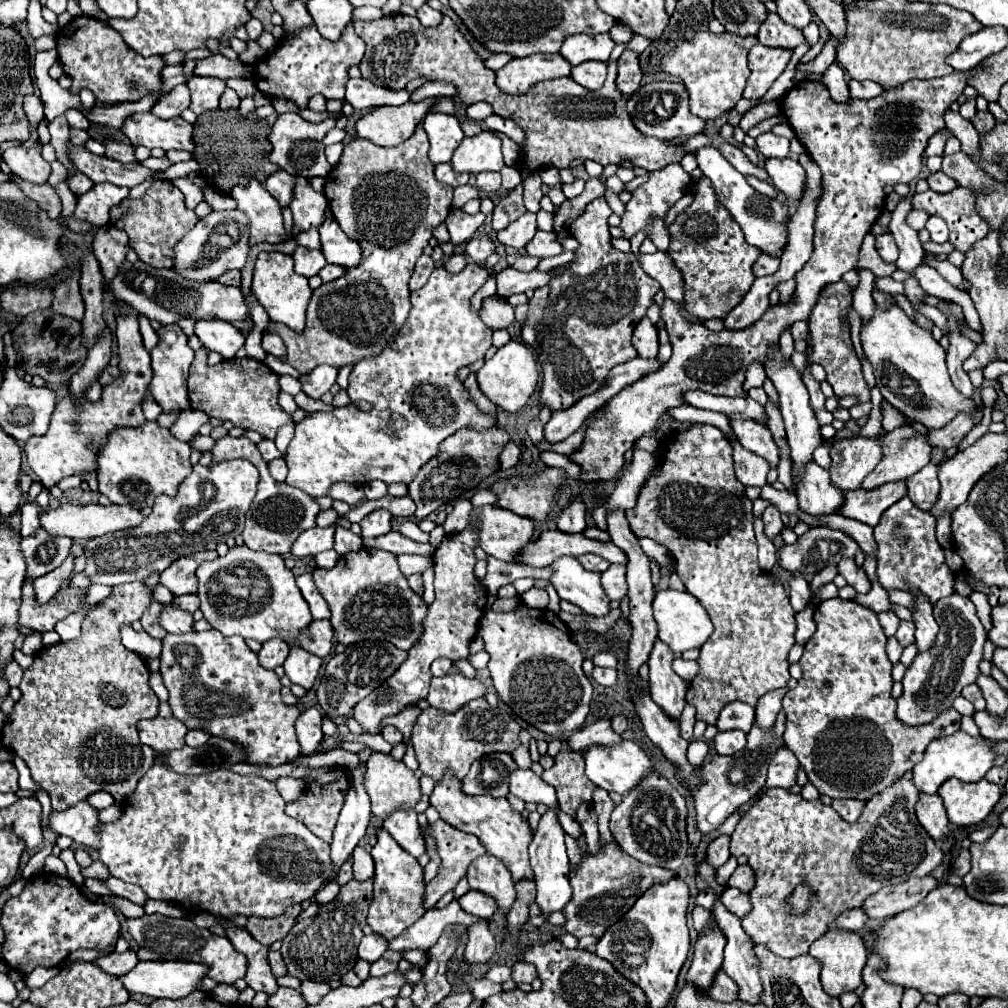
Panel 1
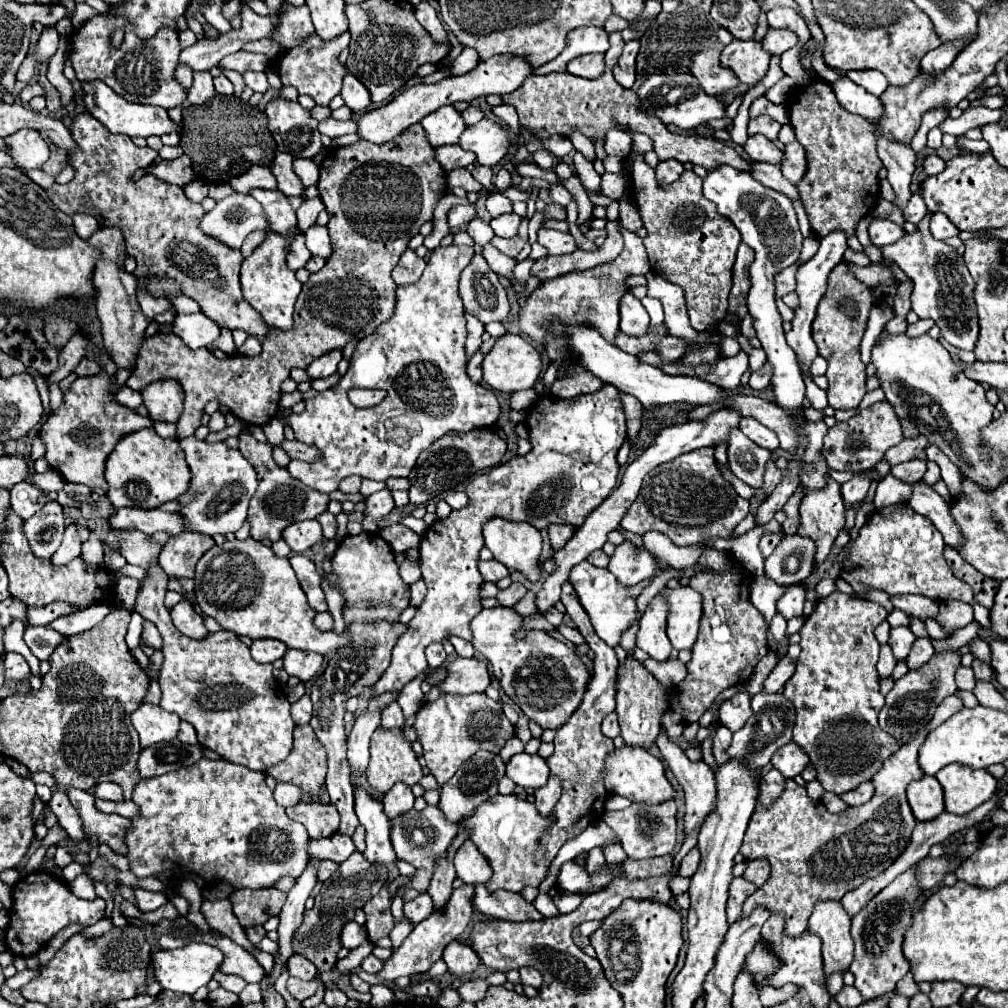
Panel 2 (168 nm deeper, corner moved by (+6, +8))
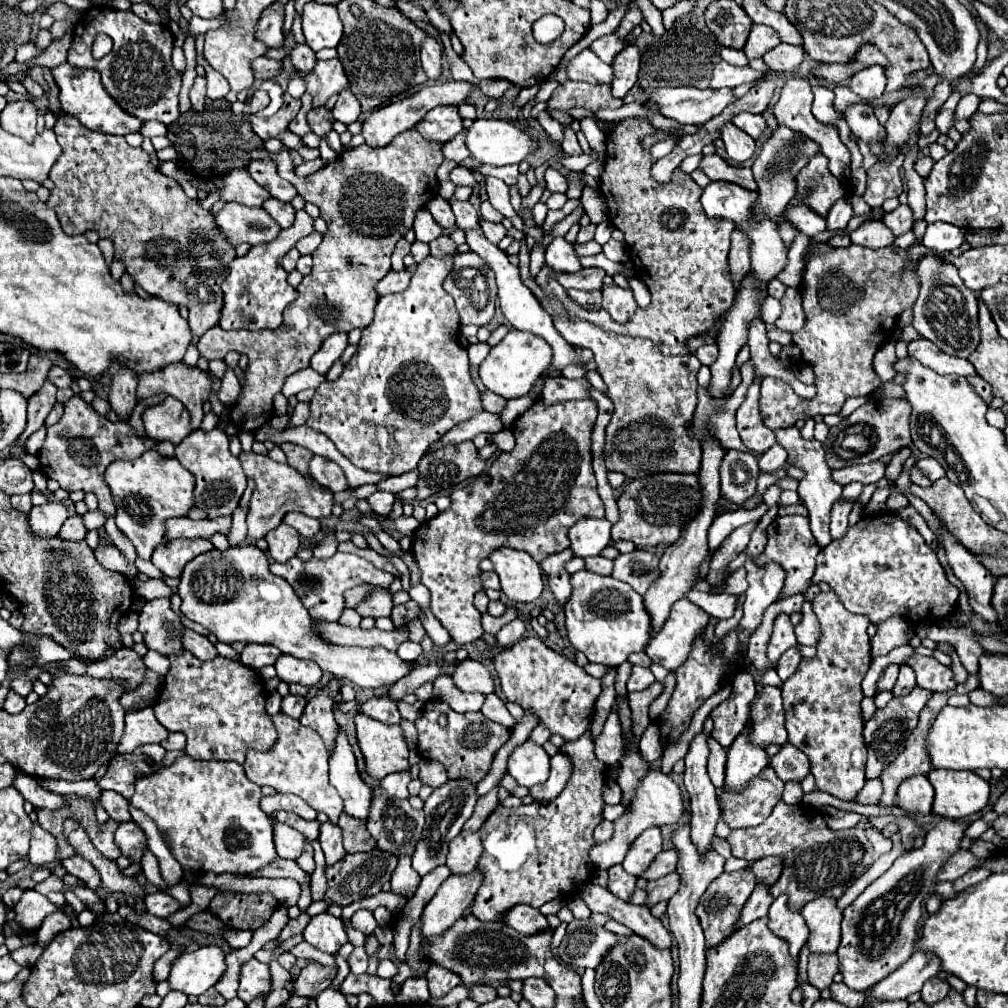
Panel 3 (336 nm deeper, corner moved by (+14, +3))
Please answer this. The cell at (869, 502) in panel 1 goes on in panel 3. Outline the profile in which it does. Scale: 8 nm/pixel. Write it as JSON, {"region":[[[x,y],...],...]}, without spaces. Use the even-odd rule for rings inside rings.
{"region":[[[926,457],[926,459],[920,459],[916,465],[922,469],[922,473],[924,473],[930,481],[936,481],[936,479],[944,477],[944,469],[942,469],[942,465],[940,465],[936,459]]]}

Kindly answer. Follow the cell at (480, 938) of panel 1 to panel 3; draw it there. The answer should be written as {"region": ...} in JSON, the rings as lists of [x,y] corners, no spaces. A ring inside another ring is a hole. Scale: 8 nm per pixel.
{"region":[[[436,965],[430,967],[430,971],[426,971],[426,979],[428,979],[428,989],[430,989],[432,999],[444,997],[450,989],[454,989],[456,985],[462,983],[462,979],[456,973],[452,973],[444,967],[436,967]]]}

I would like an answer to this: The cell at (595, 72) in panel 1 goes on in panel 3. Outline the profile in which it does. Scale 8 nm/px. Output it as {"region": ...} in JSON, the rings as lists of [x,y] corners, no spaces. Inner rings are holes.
{"region":[[[590,49],[580,51],[568,63],[568,77],[572,81],[586,81],[586,83],[612,83],[612,67],[602,63]]]}

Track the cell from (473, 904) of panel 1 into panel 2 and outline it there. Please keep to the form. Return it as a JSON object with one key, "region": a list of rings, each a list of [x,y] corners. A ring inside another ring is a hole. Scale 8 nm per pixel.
{"region":[[[484,884],[474,886],[472,904],[478,912],[500,920],[542,920],[544,916],[516,892],[490,892]]]}

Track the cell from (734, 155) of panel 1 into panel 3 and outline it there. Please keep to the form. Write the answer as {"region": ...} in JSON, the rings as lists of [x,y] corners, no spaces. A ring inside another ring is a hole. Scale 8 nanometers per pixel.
{"region":[[[798,205],[798,207],[790,207],[786,211],[786,219],[790,219],[790,223],[804,235],[814,237],[822,231],[826,231],[826,219],[824,215],[818,215],[816,211],[810,211],[810,207]]]}

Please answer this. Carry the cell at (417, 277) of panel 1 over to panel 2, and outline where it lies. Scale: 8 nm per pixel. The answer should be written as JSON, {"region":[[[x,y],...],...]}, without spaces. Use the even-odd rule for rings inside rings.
{"region":[[[406,250],[398,262],[398,266],[394,268],[392,272],[392,278],[398,286],[404,286],[404,284],[414,284],[418,282],[418,278],[422,276],[422,270],[424,270],[426,262],[424,258],[420,258],[414,250]]]}

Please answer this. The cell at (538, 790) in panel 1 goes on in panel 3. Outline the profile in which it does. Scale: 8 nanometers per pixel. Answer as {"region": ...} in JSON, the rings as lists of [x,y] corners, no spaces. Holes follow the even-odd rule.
{"region":[[[526,739],[518,745],[508,759],[508,773],[524,787],[534,787],[544,783],[550,773],[550,755],[536,745],[532,739]]]}

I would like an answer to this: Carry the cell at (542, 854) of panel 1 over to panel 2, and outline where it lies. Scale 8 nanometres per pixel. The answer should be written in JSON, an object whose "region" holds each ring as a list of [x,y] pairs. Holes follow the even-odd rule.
{"region":[[[554,776],[548,780],[546,786],[538,788],[534,792],[534,796],[536,796],[536,802],[534,804],[536,804],[538,812],[544,814],[544,818],[554,818],[554,806],[556,806],[556,802],[560,798],[560,792],[562,792],[560,780],[554,778]]]}

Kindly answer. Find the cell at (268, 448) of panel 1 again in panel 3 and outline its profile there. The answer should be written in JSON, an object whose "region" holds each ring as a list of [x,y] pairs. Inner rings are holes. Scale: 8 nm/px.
{"region":[[[318,455],[312,457],[312,461],[310,461],[310,475],[320,485],[330,487],[334,493],[348,489],[348,481],[346,481],[344,471],[340,469],[340,465],[336,465],[334,461],[328,461],[324,457],[318,457]]]}

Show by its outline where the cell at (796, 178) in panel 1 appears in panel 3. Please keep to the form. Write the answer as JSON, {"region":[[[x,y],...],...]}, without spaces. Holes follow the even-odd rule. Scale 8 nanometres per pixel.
{"region":[[[730,121],[722,125],[720,139],[724,141],[726,153],[728,153],[728,157],[732,161],[744,163],[744,161],[748,161],[754,155],[754,149],[756,149],[754,139],[750,135],[746,135],[746,133],[738,131],[738,127],[734,127]]]}

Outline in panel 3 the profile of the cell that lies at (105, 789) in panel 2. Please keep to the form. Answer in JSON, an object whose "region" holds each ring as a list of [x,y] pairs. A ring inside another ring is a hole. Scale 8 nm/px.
{"region":[[[102,791],[102,807],[118,823],[126,823],[132,819],[128,811],[128,801],[116,791]]]}

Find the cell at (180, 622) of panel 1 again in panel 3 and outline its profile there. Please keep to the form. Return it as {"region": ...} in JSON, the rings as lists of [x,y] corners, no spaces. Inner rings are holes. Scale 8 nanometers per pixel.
{"region":[[[184,629],[182,641],[184,641],[184,649],[190,651],[192,655],[196,655],[202,661],[210,661],[210,659],[218,657],[216,647],[206,637],[202,637],[202,635],[198,635],[198,633],[190,631],[190,629]]]}

